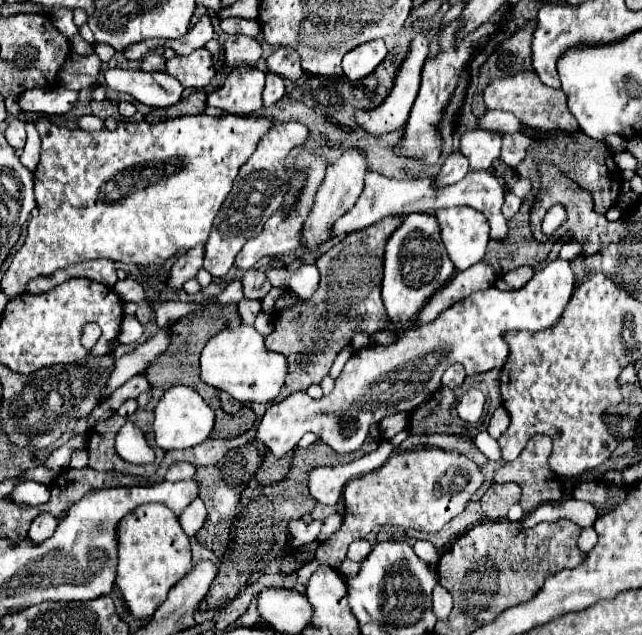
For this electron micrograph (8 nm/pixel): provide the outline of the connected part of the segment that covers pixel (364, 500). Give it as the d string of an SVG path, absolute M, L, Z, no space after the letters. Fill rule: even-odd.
M413 449L393 453L381 469L375 469L347 483L343 493L343 525L337 533L331 535L329 541L319 545L315 557L329 567L339 567L347 555L349 543L375 531L377 525L395 525L435 533L465 509L481 483L481 469L455 451Z

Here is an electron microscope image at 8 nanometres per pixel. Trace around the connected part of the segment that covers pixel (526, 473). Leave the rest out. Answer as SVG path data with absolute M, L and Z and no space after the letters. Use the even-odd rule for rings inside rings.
M535 435L535 437L531 437L527 441L527 445L523 447L523 451L519 453L519 457L515 461L499 465L495 475L493 475L495 483L509 483L509 481L513 481L513 483L517 483L523 489L523 495L521 495L519 503L525 509L525 513L535 511L545 501L559 501L563 497L561 483L555 477L555 473L551 473L551 469L547 465L549 453L551 453L551 439L547 435Z

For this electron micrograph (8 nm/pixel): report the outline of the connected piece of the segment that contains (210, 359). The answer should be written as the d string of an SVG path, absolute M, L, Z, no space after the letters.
M239 323L237 327L225 327L213 335L201 353L201 379L241 403L265 403L273 401L287 379L287 357L265 349L265 335L253 325Z

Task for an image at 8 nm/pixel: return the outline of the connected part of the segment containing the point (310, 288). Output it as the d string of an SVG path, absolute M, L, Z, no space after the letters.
M303 265L299 271L293 273L293 279L287 285L289 289L295 289L303 299L309 299L317 287L319 287L319 273L315 265Z

